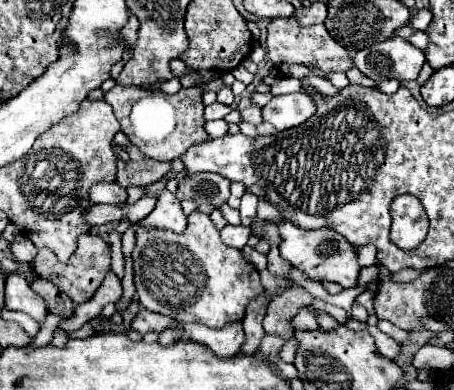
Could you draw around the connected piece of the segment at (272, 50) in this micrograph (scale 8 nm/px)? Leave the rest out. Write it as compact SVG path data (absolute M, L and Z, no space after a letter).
M288 16L288 18L274 18L272 24L268 24L268 38L266 38L266 52L270 56L270 60L274 62L274 66L288 76L288 66L290 64L316 64L318 68L322 68L324 72L346 72L352 66L352 56L350 52L340 46L338 42L332 40L332 36L326 32L324 24L316 24L310 28L304 28L302 24L298 24L296 16Z

